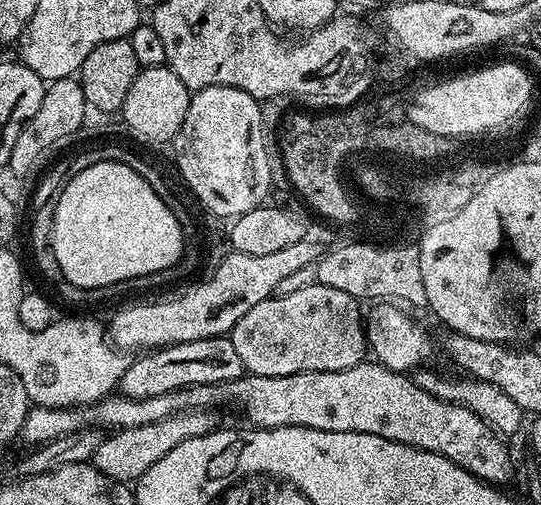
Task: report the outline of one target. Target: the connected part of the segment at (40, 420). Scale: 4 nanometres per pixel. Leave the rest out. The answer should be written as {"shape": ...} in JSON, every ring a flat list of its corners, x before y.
{"shape":[[362,362,347,370,330,372,300,372,282,376,246,374,226,384,200,384,142,400,110,394,104,400,80,410,73,406,30,407,21,427,20,439,26,440,29,446,36,446,74,432,82,425,102,430,147,426,147,422,159,422,159,418,167,418,172,412,186,412,189,408,217,410,220,404,234,404,255,428,303,426,328,432,375,434,391,442,439,454,488,484,505,486,509,479,512,481,515,456,501,441,504,440,502,433,461,404,441,400,428,387,420,388,413,378,376,362]]}

